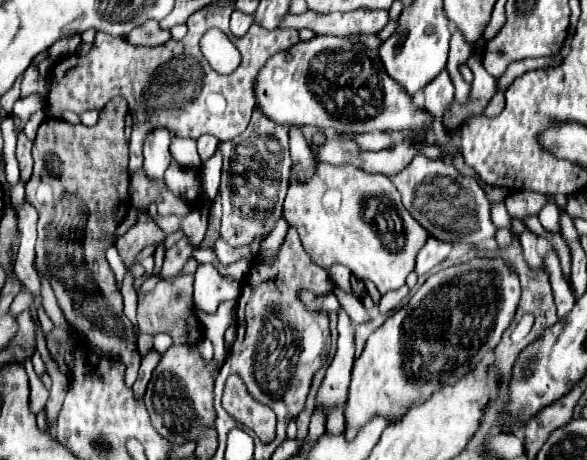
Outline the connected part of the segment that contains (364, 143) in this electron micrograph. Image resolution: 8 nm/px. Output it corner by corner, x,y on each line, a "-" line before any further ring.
383,132
355,134
355,136
351,136
351,138
353,138
353,140
359,144
359,148
363,148
363,150
383,150
383,148
387,148
387,146
393,144
393,138
387,136
387,134
383,134

